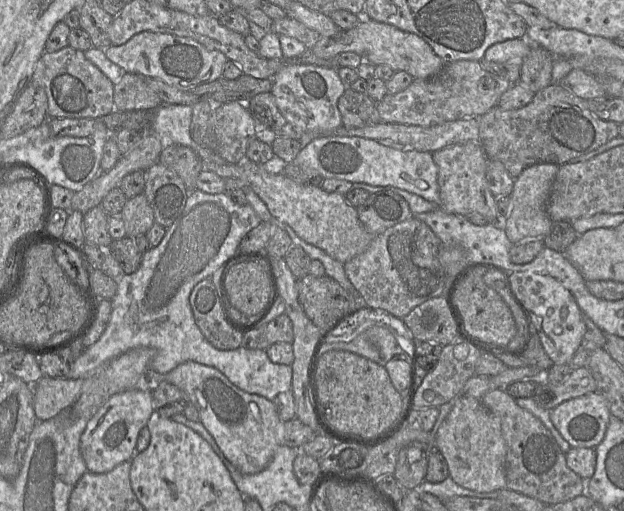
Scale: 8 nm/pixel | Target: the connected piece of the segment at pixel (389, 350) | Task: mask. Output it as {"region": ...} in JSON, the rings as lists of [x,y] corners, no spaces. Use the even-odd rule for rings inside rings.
{"region":[[[378,326],[365,330],[351,341],[326,344],[322,347],[321,352],[333,350],[348,351],[360,355],[382,367],[392,359],[399,359],[414,366],[418,364],[428,372],[435,368],[438,359],[438,357],[427,357],[420,354],[414,357],[407,347],[405,347],[405,350],[401,347],[395,334],[390,329]]]}

